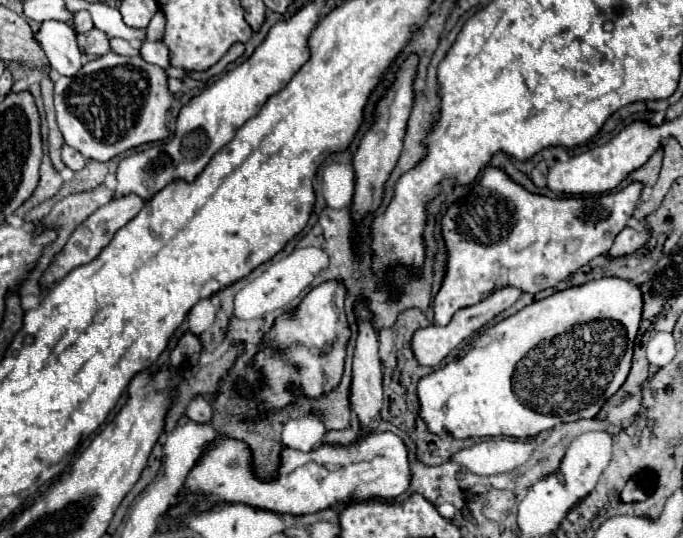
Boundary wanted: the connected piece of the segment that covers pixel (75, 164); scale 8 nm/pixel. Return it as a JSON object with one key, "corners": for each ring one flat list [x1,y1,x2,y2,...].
{"corners":[[63,148,63,162,71,168,71,170,81,170,85,164,87,164,87,160,83,158,83,154,81,152,77,152,75,148]]}

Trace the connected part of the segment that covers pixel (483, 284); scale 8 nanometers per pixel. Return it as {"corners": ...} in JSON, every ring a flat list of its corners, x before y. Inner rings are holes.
{"corners":[[487,166,477,182,473,182,473,196,471,192,451,204,441,218,441,236,445,240,447,260,445,260,445,276,441,282,439,292,433,298,433,312,435,324,445,326,449,324,451,316,467,306,473,306,485,300,499,288,515,286,521,292,541,292,545,288,555,286,557,282,569,278,581,266,585,266,595,256,607,254,615,242,615,236,625,228,627,220,635,210,635,202,641,194,641,184,633,182,619,192,609,194,587,194,583,196,569,196,569,198,549,198,543,194,533,194,517,184,503,168],[571,238,581,238,581,256,567,254,565,244]]}

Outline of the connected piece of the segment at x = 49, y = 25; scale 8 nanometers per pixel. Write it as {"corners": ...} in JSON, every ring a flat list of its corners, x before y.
{"corners":[[43,22,37,40,45,50,51,66,61,76,75,76,83,66,83,56,77,48,75,32,63,22]]}

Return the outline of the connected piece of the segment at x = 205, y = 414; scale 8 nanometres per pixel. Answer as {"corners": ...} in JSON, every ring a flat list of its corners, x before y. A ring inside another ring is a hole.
{"corners":[[197,396,197,398,191,400,191,404,187,408,187,418,191,418,197,424,207,424,211,420,211,416,213,416,211,406,201,396]]}

